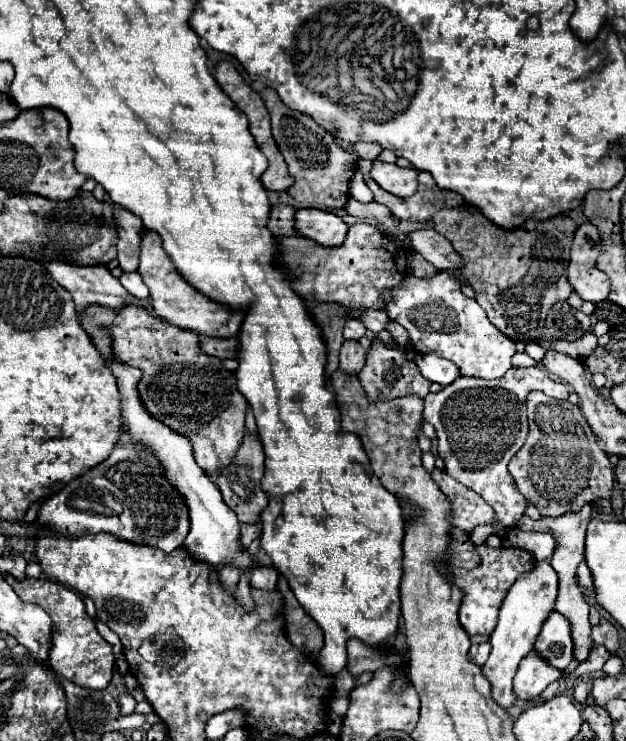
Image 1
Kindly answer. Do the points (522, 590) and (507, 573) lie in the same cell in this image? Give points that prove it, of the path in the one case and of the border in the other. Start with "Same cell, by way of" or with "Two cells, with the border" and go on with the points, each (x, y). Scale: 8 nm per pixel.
Two cells, with the border (489, 637), (496, 629), (500, 606), (508, 595), (510, 588), (520, 576), (531, 572), (536, 567), (537, 561)

